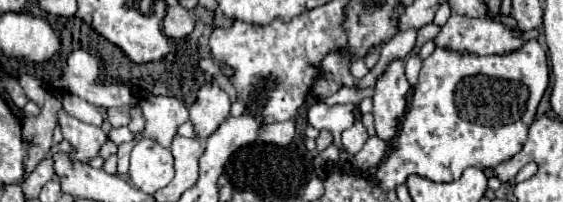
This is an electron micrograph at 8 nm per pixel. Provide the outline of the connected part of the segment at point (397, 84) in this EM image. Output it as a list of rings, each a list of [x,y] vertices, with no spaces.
[[[396,59],[390,63],[386,75],[378,79],[376,91],[374,91],[374,123],[376,123],[376,135],[390,143],[398,135],[398,125],[406,113],[406,97],[408,97],[410,85],[404,75],[404,61]]]

